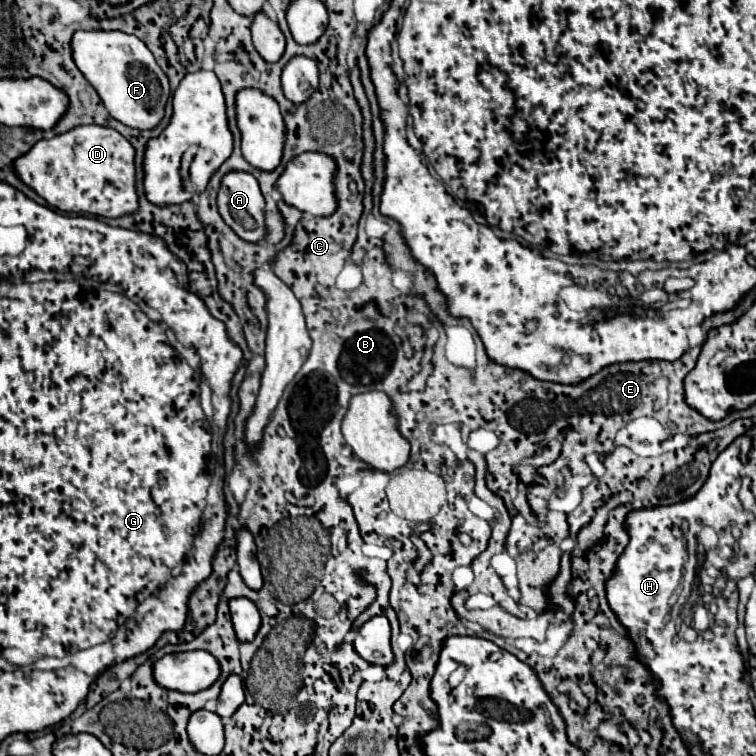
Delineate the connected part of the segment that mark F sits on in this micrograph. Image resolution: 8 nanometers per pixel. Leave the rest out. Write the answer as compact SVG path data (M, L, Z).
M77 30L71 38L71 54L81 74L97 90L111 118L139 130L151 130L159 124L159 120L165 114L165 104L169 98L169 82L163 70L157 66L149 48L137 36L125 34L121 30Z

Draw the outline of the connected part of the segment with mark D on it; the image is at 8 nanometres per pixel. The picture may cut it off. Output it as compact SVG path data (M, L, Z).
M95 124L75 126L65 134L39 140L25 158L13 162L13 170L17 170L17 176L53 208L117 218L121 214L137 212L133 156L133 146L117 130Z

